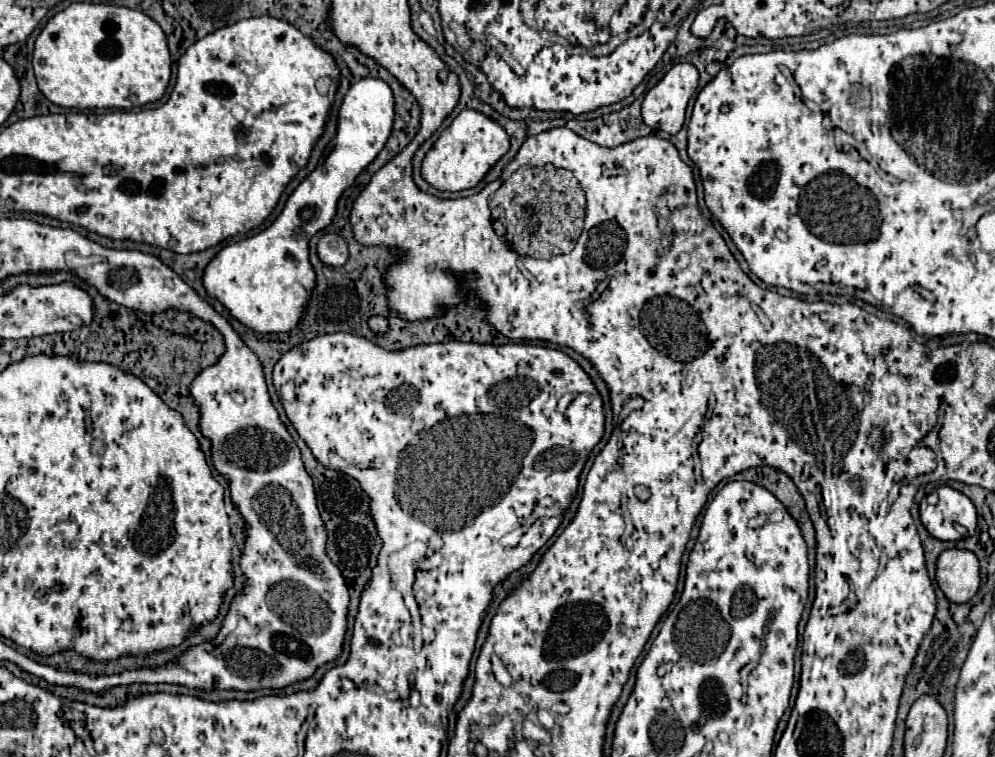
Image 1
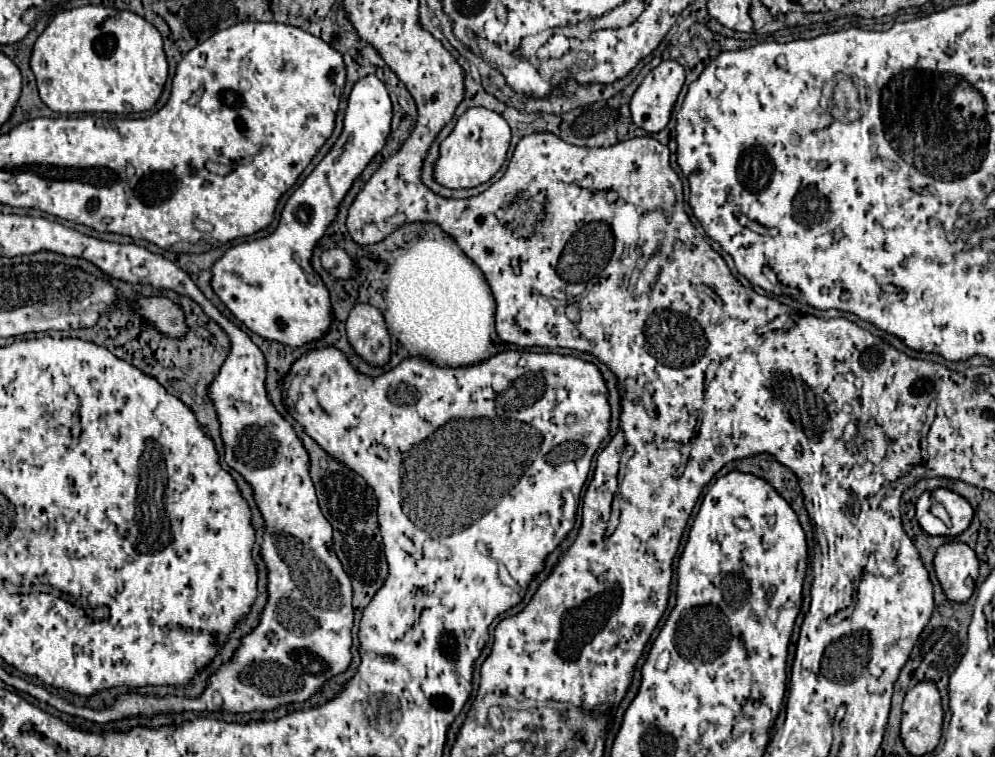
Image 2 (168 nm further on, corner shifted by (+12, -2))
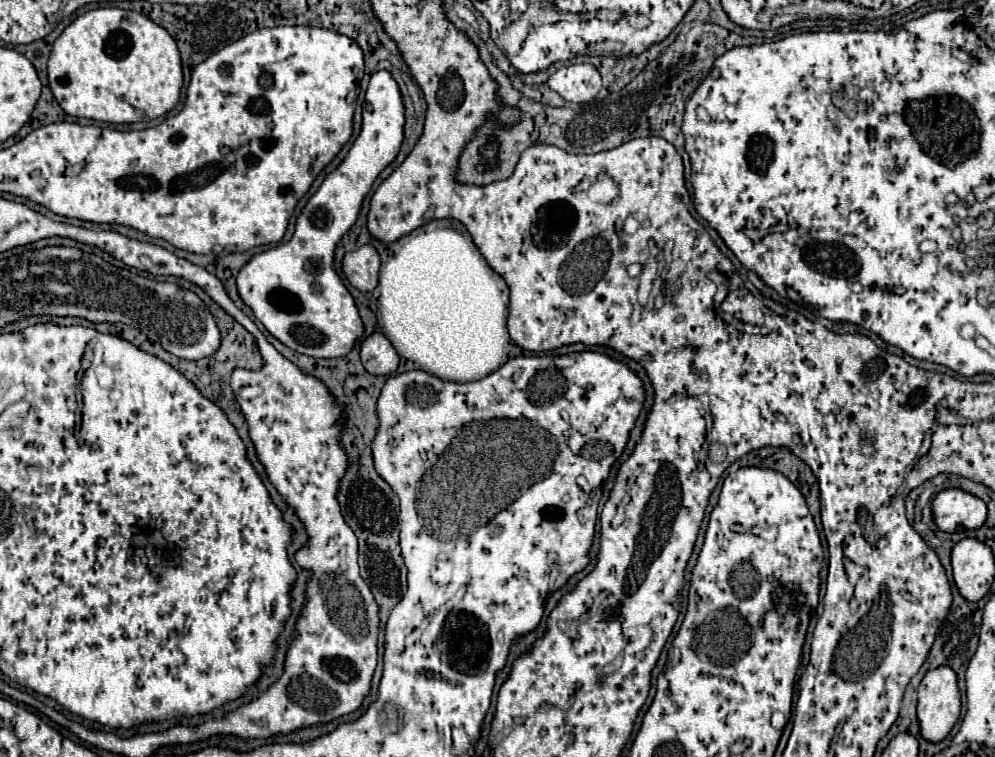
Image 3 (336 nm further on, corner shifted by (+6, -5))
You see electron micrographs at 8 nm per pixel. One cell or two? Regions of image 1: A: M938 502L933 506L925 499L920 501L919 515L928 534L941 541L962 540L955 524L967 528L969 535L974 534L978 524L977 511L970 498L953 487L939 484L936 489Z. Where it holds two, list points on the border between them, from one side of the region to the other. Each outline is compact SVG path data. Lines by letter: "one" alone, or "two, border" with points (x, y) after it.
A: one

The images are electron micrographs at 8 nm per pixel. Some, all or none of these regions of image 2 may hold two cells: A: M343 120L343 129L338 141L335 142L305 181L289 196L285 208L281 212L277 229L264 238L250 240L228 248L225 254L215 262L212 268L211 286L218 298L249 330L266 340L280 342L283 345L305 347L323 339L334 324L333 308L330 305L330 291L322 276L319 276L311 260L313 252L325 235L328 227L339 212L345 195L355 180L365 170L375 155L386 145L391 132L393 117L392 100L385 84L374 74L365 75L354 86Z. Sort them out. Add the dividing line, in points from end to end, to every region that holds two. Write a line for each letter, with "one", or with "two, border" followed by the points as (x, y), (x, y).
A: one

